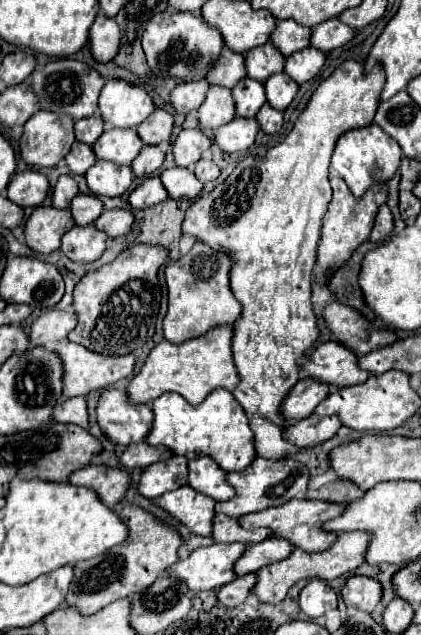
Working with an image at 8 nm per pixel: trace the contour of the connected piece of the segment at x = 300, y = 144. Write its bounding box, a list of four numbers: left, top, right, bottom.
[182,59,384,427]

